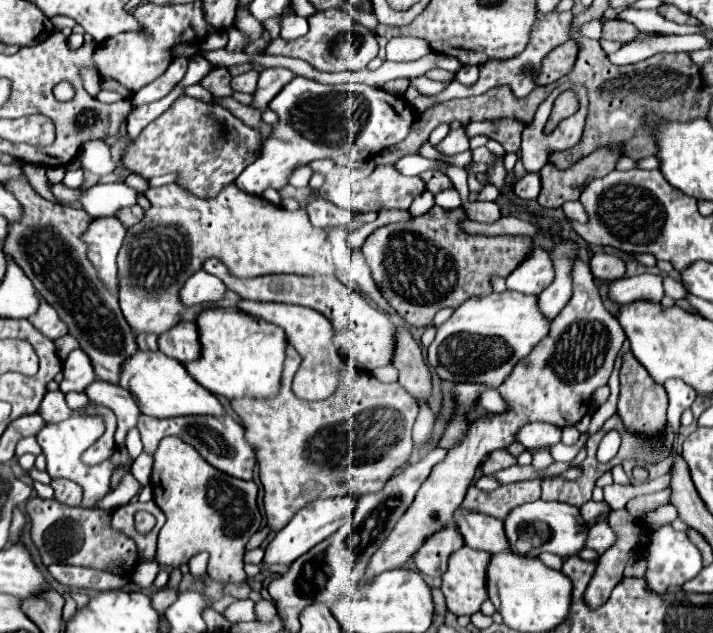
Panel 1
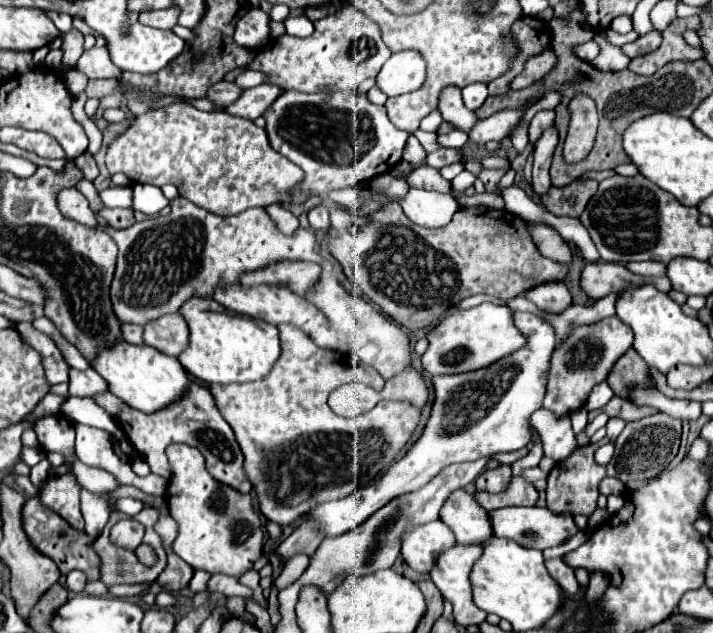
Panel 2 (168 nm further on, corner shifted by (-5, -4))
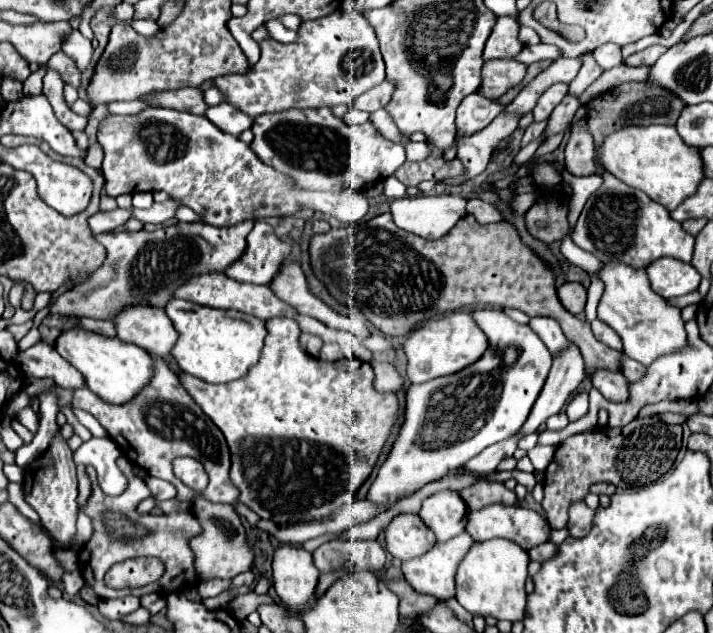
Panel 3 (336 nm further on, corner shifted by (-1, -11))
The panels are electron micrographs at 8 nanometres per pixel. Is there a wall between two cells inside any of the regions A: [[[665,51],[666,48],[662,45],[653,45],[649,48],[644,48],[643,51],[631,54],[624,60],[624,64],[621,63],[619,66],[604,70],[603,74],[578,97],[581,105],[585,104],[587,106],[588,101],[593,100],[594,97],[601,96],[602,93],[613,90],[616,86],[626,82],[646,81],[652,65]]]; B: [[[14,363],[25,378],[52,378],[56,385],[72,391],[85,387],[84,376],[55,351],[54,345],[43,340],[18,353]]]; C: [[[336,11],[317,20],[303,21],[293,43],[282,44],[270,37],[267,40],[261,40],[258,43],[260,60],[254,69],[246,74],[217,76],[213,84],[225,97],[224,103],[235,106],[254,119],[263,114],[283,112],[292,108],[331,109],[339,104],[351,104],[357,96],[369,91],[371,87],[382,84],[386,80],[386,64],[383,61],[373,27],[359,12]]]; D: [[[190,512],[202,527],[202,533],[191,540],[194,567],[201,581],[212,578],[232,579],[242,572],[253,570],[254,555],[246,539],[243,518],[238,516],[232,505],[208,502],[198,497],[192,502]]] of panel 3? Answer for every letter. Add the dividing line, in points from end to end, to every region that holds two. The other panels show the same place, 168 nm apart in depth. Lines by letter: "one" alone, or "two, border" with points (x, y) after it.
A: two, border (625, 64), (648, 66), (650, 68)
B: one
C: one
D: one

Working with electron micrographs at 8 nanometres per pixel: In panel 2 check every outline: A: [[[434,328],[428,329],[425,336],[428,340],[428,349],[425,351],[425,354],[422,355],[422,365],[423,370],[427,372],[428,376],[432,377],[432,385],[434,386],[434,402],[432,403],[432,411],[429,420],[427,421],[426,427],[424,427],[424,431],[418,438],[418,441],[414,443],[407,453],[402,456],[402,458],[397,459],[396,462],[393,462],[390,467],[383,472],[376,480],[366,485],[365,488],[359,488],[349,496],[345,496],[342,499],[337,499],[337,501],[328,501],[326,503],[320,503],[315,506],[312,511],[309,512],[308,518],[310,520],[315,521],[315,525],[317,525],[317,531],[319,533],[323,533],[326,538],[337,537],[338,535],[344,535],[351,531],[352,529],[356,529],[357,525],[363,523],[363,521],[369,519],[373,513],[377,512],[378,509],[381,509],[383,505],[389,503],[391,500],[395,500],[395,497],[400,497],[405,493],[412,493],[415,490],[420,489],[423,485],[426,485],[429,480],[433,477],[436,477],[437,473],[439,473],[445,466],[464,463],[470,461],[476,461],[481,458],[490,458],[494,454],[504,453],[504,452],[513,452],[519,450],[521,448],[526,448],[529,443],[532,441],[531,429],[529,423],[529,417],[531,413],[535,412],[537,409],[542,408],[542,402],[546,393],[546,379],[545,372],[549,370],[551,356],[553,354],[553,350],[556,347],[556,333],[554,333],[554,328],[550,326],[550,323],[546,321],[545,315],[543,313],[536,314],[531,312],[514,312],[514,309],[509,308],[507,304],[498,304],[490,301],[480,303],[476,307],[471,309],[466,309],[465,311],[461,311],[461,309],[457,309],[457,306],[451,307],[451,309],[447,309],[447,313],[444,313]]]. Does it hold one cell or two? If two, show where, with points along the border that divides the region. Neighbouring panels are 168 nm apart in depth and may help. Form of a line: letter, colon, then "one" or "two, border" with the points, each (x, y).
A: two, border (515, 313), (513, 323), (525, 338), (521, 348), (482, 368), (431, 376)

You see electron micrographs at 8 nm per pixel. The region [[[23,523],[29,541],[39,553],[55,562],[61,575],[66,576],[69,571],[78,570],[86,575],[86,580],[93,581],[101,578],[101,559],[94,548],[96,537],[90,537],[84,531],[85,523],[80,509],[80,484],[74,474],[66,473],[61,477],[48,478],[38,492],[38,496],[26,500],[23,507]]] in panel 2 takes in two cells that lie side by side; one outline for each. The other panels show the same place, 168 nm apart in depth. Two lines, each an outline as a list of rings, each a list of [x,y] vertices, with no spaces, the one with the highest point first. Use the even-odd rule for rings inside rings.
[[[74,474],[51,477],[38,492],[41,504],[61,515],[74,529],[84,530],[85,523],[80,509],[80,484]]]
[[[38,496],[26,500],[23,507],[23,523],[29,541],[39,553],[55,562],[61,575],[66,576],[69,571],[78,570],[86,575],[86,580],[93,581],[101,578],[101,559],[94,548],[96,537],[90,537],[86,531],[71,527],[61,515],[45,508]]]

